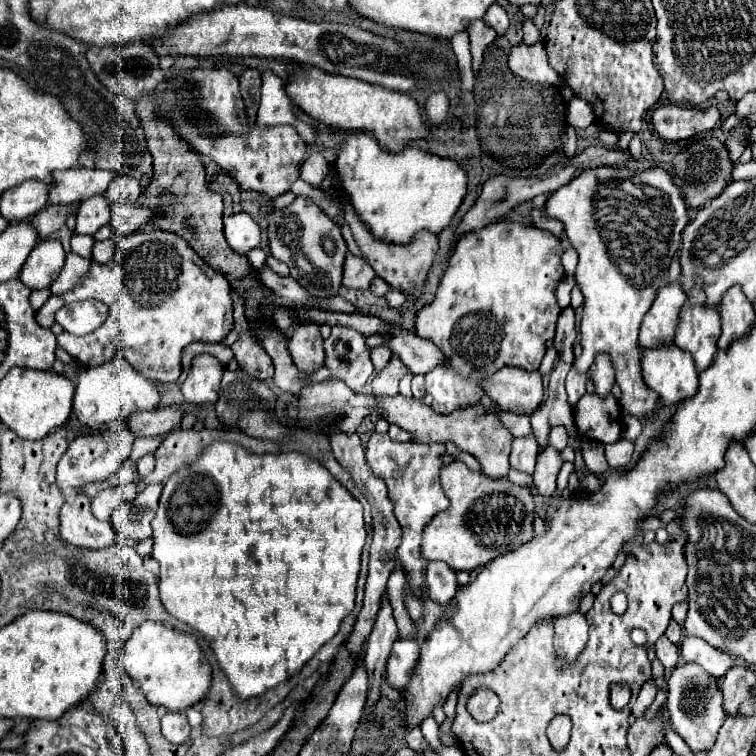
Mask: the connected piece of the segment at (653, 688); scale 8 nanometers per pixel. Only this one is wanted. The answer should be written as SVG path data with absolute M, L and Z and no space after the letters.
M648 680L642 688L640 688L640 694L638 694L638 698L636 698L636 702L634 702L634 708L632 708L632 714L636 716L636 718L640 718L640 716L644 716L644 712L648 710L648 706L654 702L654 698L656 698L656 692L658 692L658 686L654 684L654 680Z

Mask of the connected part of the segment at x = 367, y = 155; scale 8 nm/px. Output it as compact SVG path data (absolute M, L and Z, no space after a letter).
M362 132L346 134L346 144L342 144L336 160L336 172L340 174L338 192L350 196L350 200L354 202L356 214L364 220L366 228L376 238L392 244L406 244L412 238L412 234L424 228L428 228L434 234L444 230L450 224L454 212L458 210L466 194L466 174L454 160L428 154L420 148L406 148L404 152L390 154L382 150L370 134L362 134Z

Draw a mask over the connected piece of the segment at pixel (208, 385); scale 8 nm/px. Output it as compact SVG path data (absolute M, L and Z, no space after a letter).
M212 354L196 356L188 378L180 386L186 402L192 406L200 406L208 402L214 404L218 398L222 374L224 374L224 364L216 360Z

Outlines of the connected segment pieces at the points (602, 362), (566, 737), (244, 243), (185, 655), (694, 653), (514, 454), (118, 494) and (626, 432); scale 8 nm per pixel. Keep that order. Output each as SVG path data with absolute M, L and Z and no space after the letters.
M598 354L588 372L590 372L590 380L592 380L596 392L602 396L608 394L614 384L614 368L612 368L610 358L606 354Z
M566 715L555 716L547 729L547 736L556 750L563 750L570 740L572 722Z
M236 212L224 218L224 236L230 248L238 254L260 246L260 226L246 212Z
M144 622L134 630L126 642L124 666L148 702L154 706L164 706L168 712L184 712L202 702L210 692L212 666L204 658L196 638L158 622Z
M686 638L682 644L682 658L684 662L700 664L708 674L716 678L722 678L728 672L728 668L732 668L738 660L734 654L718 650L702 638Z
M528 434L524 438L514 438L512 452L510 452L510 464L522 472L532 474L534 464L536 464L536 454L538 454L538 444L536 444L534 434Z
M138 482L118 484L118 486L112 486L112 488L98 492L98 496L90 502L94 516L98 520L110 520L114 508L124 500L132 500L136 496L136 492L138 492Z
M624 416L624 428L622 428L622 438L634 442L642 432L642 424L634 416Z

